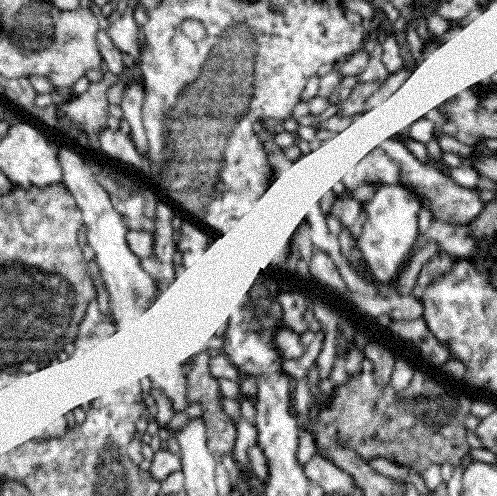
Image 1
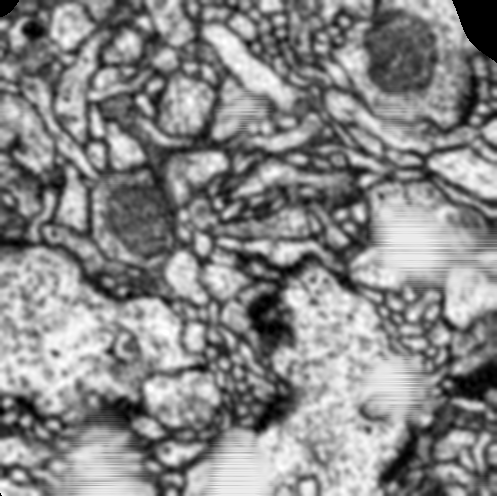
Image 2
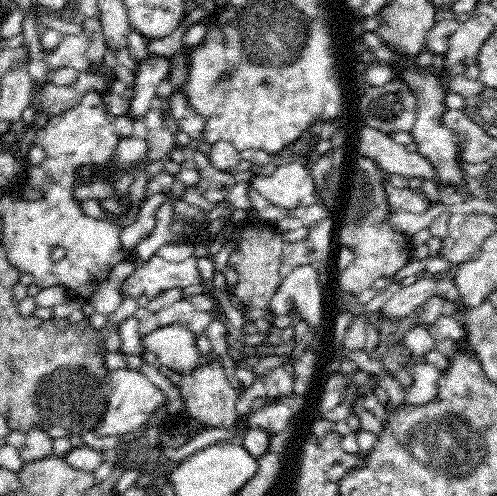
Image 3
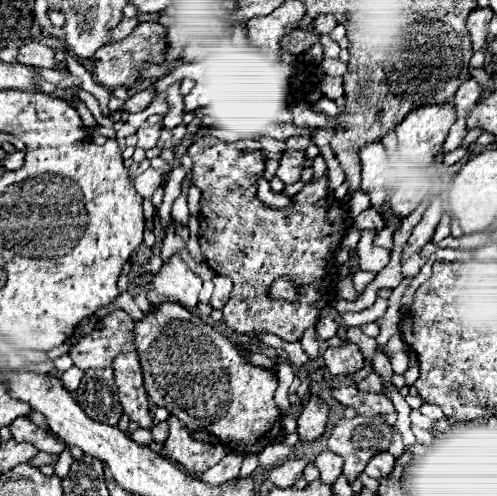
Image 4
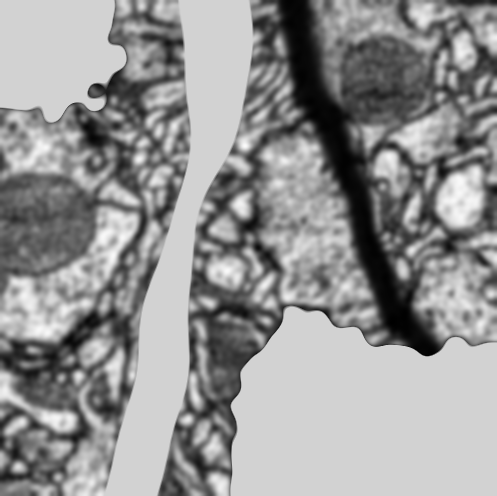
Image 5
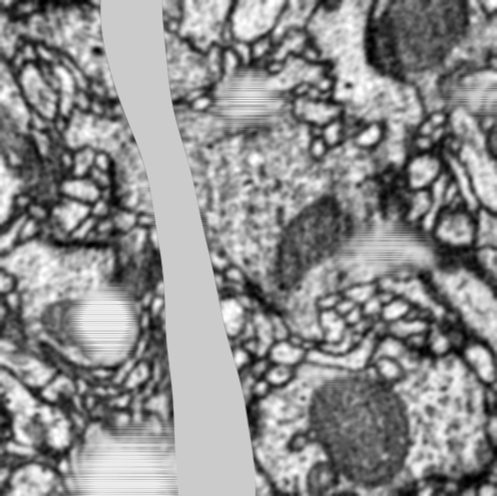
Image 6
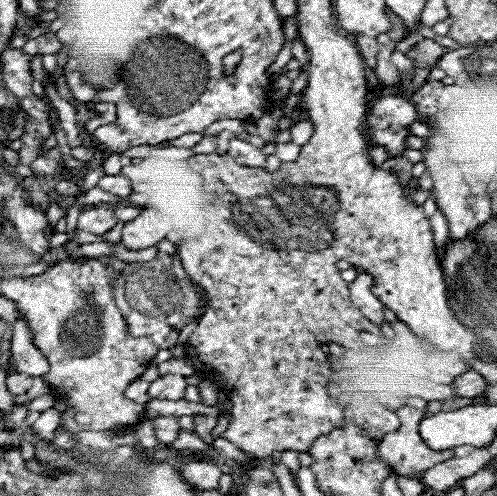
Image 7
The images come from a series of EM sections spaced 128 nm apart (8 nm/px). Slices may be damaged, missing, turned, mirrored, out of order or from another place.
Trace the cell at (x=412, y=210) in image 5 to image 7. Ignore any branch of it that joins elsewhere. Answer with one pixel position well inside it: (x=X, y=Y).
(x=443, y=366)

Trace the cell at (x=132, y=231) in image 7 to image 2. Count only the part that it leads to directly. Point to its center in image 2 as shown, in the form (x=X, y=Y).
(x=180, y=272)

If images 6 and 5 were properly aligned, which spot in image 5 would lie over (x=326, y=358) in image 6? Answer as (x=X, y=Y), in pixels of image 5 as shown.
(x=130, y=204)

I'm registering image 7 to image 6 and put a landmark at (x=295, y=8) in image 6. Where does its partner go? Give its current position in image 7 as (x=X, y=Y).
(x=467, y=397)

